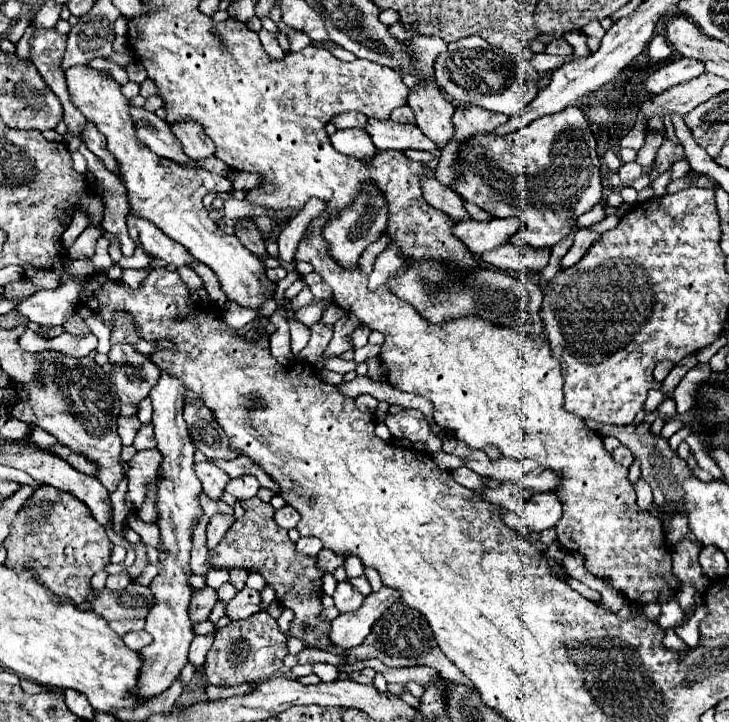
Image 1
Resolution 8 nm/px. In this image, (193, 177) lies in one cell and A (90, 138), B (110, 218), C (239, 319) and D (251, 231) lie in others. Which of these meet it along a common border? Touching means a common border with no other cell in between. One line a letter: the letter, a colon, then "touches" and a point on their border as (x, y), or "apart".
A: touches (105, 143)
B: touches (125, 192)
C: touches (243, 306)
D: touches (246, 247)

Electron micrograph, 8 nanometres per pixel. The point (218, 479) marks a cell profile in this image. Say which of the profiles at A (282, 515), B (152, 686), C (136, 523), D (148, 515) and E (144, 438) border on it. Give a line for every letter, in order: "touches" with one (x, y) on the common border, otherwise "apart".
A: apart
B: touches (197, 477)
C: apart
D: apart
E: apart

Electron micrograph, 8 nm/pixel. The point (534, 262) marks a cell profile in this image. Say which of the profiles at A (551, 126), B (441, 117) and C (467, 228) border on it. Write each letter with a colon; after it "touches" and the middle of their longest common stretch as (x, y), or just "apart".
A: touches (528, 246)
B: apart
C: touches (494, 248)

